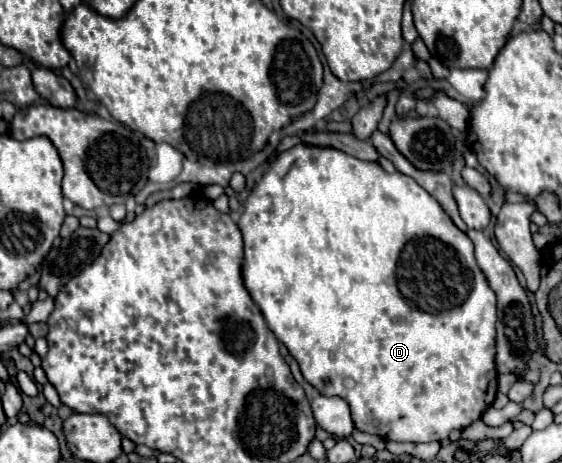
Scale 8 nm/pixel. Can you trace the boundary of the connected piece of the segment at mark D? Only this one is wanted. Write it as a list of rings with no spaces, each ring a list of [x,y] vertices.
[[[300,143],[270,161],[262,181],[252,189],[244,203],[238,229],[244,237],[244,285],[250,291],[250,297],[262,309],[268,327],[298,361],[308,383],[312,383],[324,395],[338,395],[350,403],[354,425],[360,431],[378,435],[384,441],[440,441],[446,439],[450,431],[460,431],[472,421],[480,419],[486,407],[492,405],[498,377],[494,363],[496,295],[492,289],[488,289],[488,281],[484,281],[484,273],[480,273],[480,267],[476,265],[474,245],[468,235],[452,223],[440,203],[412,177],[402,173],[386,173],[378,163],[356,159],[334,147],[312,147]]]

